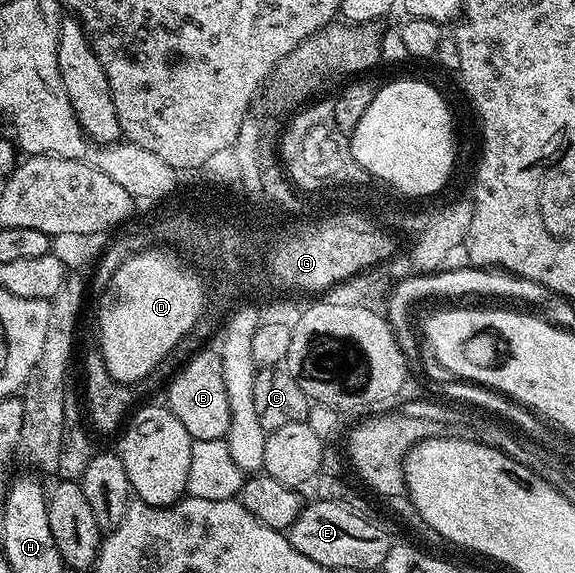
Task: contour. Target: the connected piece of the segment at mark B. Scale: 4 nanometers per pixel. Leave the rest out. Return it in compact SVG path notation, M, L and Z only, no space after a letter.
M201 349L196 352L173 377L167 380L168 410L186 425L186 433L193 439L214 441L224 439L230 429L230 401L226 398L226 381L222 381L222 361L219 350Z

